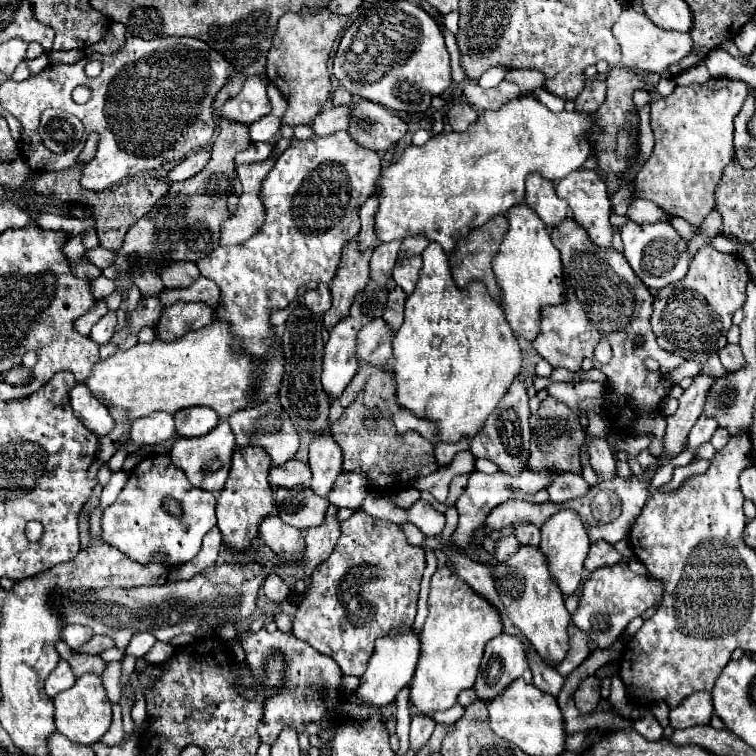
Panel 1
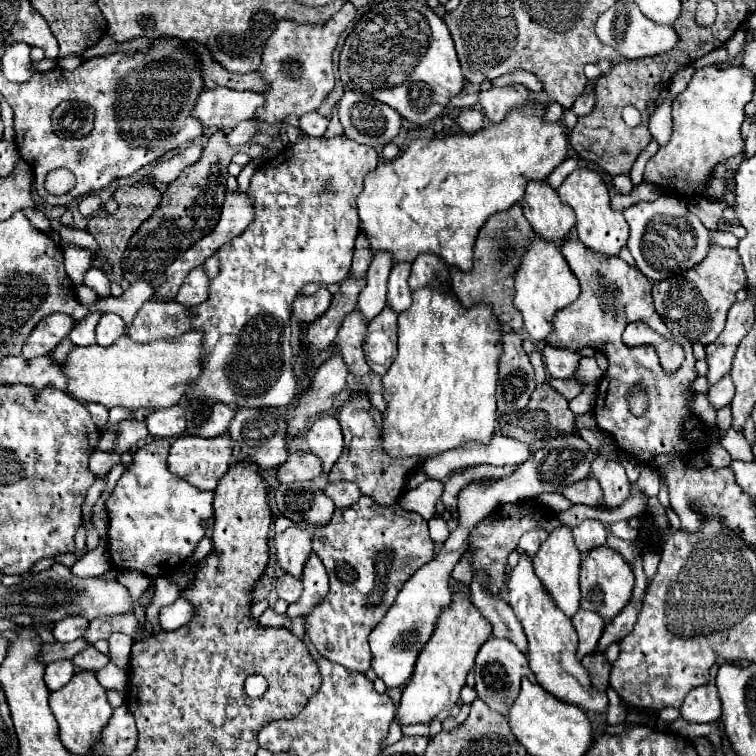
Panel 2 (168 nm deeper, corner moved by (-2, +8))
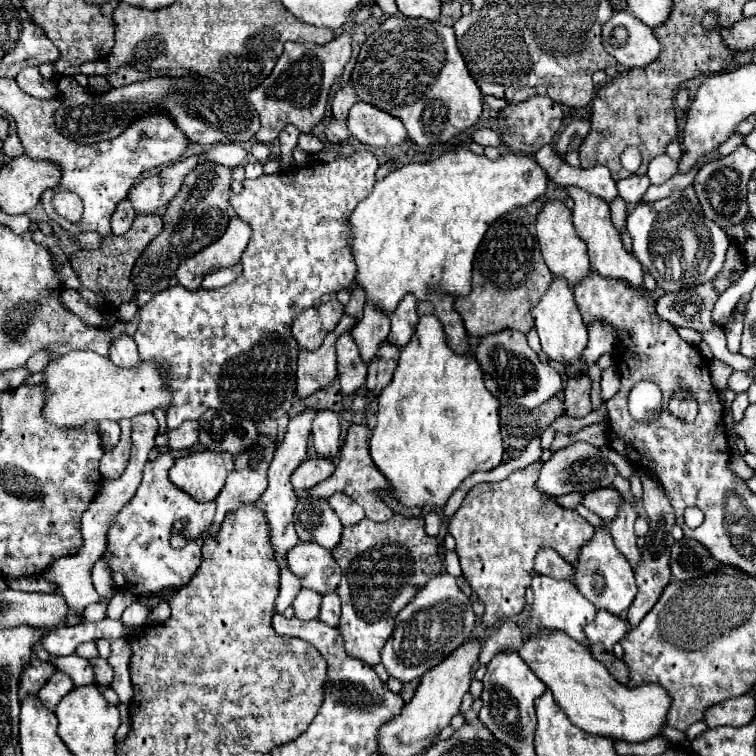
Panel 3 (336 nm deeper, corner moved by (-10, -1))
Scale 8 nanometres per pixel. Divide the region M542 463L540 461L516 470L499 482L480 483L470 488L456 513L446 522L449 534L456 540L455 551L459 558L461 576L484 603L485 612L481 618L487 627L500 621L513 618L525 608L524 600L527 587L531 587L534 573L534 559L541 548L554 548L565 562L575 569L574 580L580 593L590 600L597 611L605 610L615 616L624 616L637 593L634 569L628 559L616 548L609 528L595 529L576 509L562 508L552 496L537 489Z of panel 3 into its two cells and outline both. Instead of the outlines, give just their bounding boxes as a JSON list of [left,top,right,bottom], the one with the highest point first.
[[446,461,596,627],[574,528,637,616]]

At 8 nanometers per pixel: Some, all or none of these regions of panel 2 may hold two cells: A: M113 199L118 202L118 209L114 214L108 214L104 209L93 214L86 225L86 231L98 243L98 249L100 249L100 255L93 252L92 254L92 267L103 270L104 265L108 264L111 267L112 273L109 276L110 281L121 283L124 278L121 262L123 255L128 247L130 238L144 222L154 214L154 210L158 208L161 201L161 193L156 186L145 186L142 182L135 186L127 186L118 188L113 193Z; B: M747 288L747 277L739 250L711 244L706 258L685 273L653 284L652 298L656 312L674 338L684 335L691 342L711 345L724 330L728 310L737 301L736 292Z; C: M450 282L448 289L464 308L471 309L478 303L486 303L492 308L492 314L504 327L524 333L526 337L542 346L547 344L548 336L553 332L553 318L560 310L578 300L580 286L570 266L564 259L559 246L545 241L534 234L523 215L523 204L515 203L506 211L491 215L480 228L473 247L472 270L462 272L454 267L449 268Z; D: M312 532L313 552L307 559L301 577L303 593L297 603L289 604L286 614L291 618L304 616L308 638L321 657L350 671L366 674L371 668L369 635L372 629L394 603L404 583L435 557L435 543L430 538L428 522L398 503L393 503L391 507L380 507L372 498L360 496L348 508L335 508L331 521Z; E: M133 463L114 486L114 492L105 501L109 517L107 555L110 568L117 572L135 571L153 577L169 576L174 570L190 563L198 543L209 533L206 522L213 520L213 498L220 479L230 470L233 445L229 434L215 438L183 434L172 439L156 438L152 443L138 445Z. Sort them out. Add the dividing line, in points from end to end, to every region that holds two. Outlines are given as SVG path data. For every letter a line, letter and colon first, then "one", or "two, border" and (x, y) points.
A: one
B: one
C: two, border (535, 236), (525, 250), (514, 276), (512, 301), (520, 313), (523, 330)
D: two, border (313, 551), (320, 559), (327, 573), (328, 589), (323, 601), (310, 612), (303, 615)
E: two, border (172, 441), (166, 457), (167, 468), (194, 486), (212, 491)

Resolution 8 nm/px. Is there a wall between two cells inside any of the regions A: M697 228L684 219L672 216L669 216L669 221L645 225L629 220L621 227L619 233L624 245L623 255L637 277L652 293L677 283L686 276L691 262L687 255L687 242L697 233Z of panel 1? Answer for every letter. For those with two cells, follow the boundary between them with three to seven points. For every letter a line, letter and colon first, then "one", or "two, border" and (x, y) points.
A: two, border (669, 221), (669, 224), (687, 241)

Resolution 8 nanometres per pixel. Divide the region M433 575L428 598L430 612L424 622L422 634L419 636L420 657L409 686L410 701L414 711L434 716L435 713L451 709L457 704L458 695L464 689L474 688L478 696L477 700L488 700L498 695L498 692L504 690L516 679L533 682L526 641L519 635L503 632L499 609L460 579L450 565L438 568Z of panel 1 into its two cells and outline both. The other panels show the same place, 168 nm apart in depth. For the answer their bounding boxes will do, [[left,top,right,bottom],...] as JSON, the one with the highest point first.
[[409,565,503,716],[473,633,533,700]]

